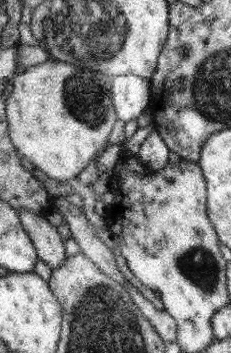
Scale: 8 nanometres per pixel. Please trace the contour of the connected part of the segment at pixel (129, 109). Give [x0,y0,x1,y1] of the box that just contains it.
[110,74,150,121]

